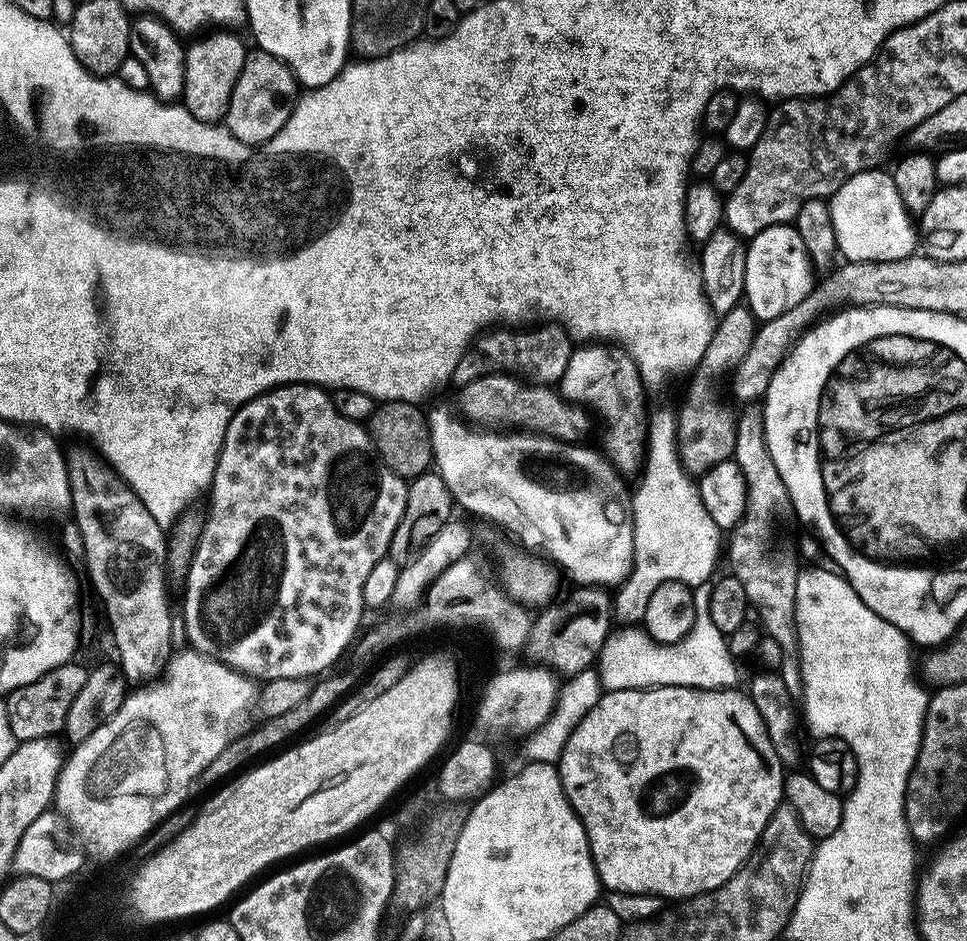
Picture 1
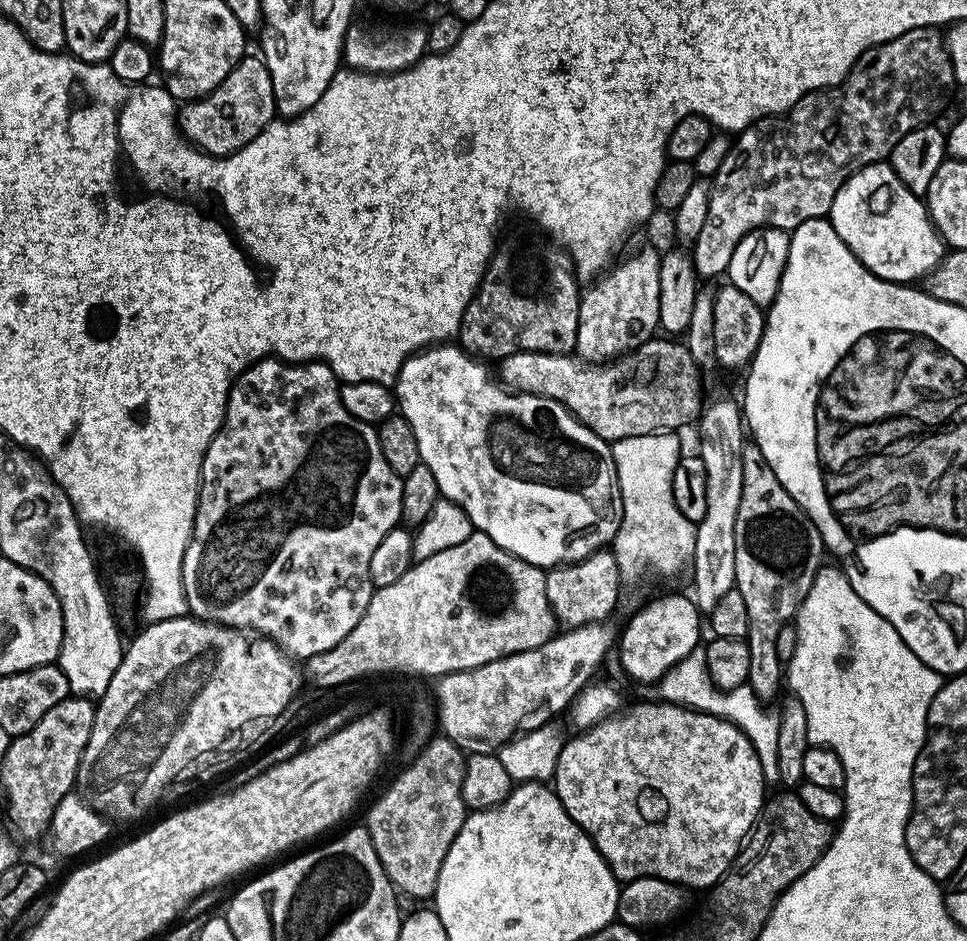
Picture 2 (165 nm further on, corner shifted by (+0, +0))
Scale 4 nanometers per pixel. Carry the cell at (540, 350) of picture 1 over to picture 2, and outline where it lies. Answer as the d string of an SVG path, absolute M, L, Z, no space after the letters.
M512 236L509 240L501 239L497 243L486 274L470 306L466 306L466 314L462 314L458 344L465 352L471 352L477 358L499 362L510 354L519 352L568 354L575 349L580 321L582 284L568 251L551 239L540 236Z

